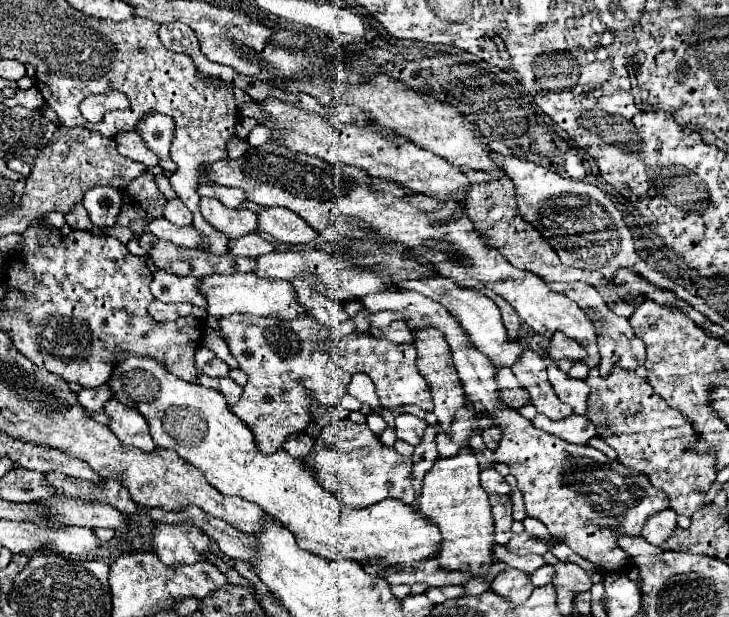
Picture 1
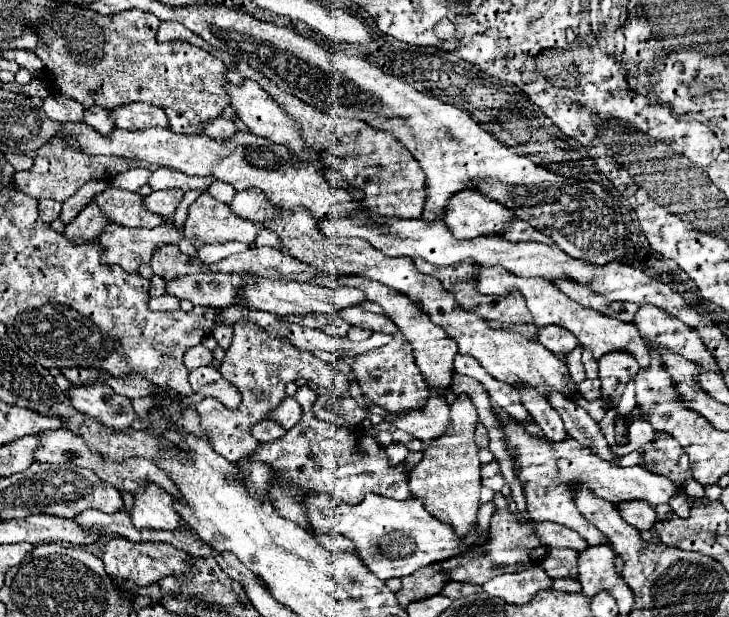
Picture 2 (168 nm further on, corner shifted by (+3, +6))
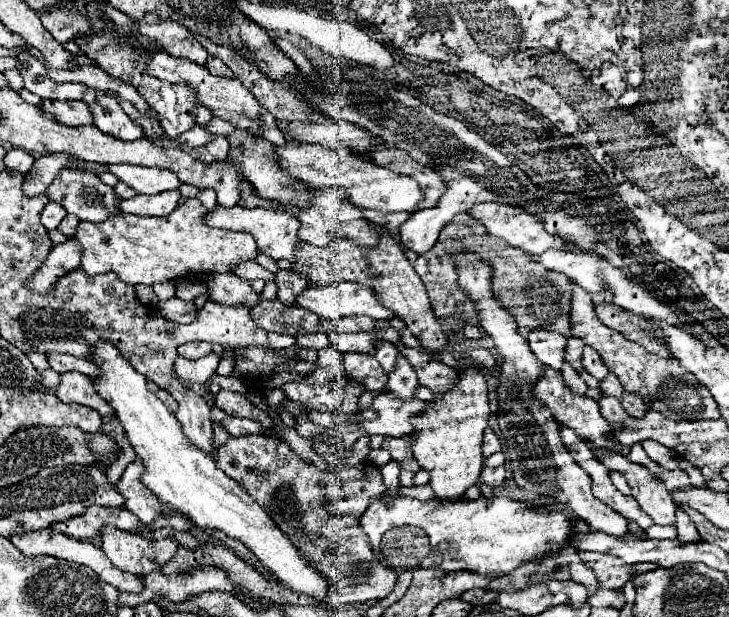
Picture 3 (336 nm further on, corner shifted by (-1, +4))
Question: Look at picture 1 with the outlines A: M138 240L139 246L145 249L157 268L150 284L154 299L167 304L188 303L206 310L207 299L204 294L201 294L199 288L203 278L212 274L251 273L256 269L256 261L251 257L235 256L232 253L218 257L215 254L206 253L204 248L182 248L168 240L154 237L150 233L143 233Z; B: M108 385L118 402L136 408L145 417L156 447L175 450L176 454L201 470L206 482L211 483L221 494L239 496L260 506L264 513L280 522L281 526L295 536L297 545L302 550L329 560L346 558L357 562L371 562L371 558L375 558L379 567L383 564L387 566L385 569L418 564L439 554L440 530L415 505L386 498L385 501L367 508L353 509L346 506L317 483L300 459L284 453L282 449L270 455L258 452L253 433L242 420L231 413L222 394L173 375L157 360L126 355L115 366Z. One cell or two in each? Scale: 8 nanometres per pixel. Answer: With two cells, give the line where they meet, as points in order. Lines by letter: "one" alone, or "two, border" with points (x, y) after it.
A: two, border (157, 269), (163, 269), (168, 273), (176, 275), (194, 275), (202, 278)
B: one

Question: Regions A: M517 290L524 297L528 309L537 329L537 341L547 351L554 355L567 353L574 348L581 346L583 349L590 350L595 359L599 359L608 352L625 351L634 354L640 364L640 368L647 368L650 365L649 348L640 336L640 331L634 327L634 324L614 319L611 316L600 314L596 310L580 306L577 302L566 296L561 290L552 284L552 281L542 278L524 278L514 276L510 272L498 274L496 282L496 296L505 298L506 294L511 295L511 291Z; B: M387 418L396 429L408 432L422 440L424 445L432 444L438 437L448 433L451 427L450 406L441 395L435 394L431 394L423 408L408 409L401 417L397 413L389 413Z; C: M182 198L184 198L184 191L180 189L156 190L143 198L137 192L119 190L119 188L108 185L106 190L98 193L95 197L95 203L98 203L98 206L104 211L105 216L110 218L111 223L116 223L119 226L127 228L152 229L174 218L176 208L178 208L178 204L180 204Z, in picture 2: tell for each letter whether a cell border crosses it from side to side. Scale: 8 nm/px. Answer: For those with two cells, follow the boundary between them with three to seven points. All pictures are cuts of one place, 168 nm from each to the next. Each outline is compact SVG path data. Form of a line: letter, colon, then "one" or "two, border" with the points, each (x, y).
A: two, border (538, 328), (547, 324), (556, 324), (564, 327), (581, 345)
B: one
C: two, border (143, 198), (142, 202), (151, 211), (162, 215), (167, 220)

